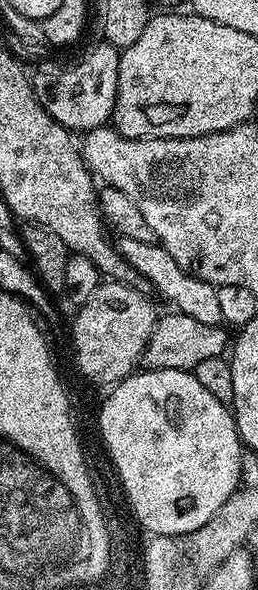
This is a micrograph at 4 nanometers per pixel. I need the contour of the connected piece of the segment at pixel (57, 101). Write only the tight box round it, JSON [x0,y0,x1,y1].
[34,44,120,131]

